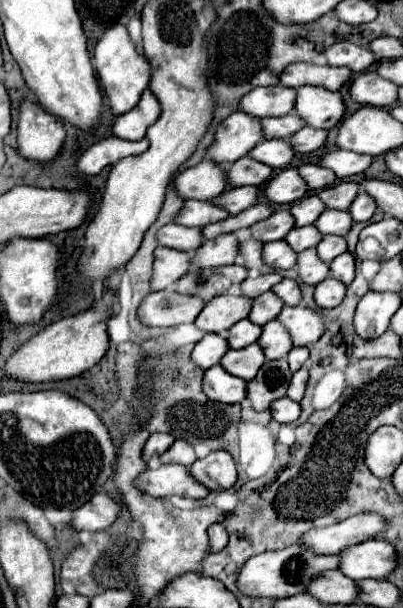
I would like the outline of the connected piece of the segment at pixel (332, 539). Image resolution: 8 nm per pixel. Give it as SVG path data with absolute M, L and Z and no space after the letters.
M359 513L327 529L311 529L299 541L309 545L315 553L339 555L343 549L359 545L367 539L375 539L387 529L387 521L377 513Z

